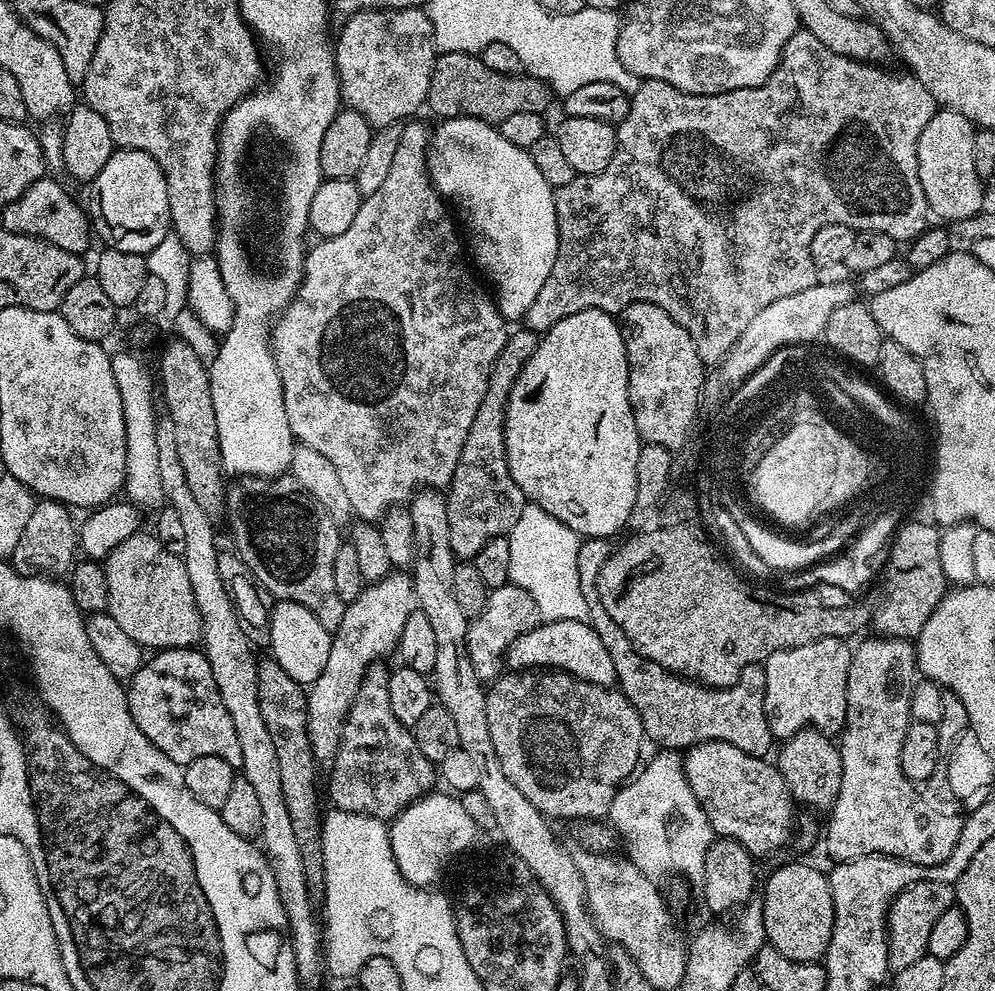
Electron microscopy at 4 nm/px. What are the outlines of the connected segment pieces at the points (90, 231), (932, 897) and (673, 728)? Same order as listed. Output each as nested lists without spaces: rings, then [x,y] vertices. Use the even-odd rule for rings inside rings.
[[[41,178],[30,185],[18,199],[10,202],[2,210],[2,226],[14,234],[33,236],[45,240],[48,244],[58,246],[67,252],[84,254],[94,241],[94,229],[90,217],[80,204],[56,180]]]
[[[920,880],[896,895],[896,901],[888,910],[888,966],[893,973],[914,966],[918,958],[926,955],[934,922],[954,907],[955,898],[955,887],[946,880]]]
[[[589,607],[588,620],[598,638],[602,638],[602,646],[610,650],[619,691],[638,710],[645,737],[651,743],[653,740],[664,750],[687,750],[694,744],[721,740],[738,746],[738,750],[746,750],[751,756],[769,755],[768,747],[774,744],[774,737],[764,709],[766,674],[760,664],[746,666],[740,681],[731,688],[709,688],[650,662],[636,650],[604,608]]]

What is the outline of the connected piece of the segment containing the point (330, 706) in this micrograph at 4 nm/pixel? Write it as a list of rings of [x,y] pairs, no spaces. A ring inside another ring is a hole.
[[[393,570],[380,580],[373,580],[345,607],[342,614],[342,622],[332,633],[332,645],[330,655],[326,658],[326,667],[322,674],[318,674],[316,681],[307,689],[308,698],[308,730],[317,737],[328,735],[335,737],[341,731],[345,717],[348,716],[348,708],[354,702],[354,698],[360,689],[360,683],[364,680],[365,673],[377,661],[376,656],[386,653],[390,648],[395,649],[400,642],[402,626],[406,626],[406,618],[410,618],[412,612],[417,611],[416,591],[412,585],[411,575],[407,571]]]

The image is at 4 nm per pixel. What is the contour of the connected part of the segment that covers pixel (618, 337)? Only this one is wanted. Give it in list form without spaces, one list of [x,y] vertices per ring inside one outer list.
[[[582,310],[578,314],[570,314],[562,318],[550,331],[543,333],[535,345],[532,357],[524,363],[524,369],[518,374],[514,386],[508,395],[508,405],[504,411],[504,445],[506,446],[506,462],[510,466],[510,474],[514,482],[522,490],[525,501],[538,505],[546,514],[554,514],[558,522],[570,526],[581,538],[608,538],[612,536],[628,519],[636,507],[636,483],[638,482],[638,454],[642,441],[638,434],[638,426],[634,422],[634,410],[630,402],[628,389],[628,355],[624,345],[624,334],[617,317],[603,310]]]

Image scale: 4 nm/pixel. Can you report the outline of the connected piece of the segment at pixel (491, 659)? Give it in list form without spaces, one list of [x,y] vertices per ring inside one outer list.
[[[509,582],[501,588],[491,589],[486,606],[468,626],[468,656],[481,681],[495,680],[498,675],[496,659],[499,656],[501,659],[519,636],[534,630],[541,622],[538,606],[525,588],[519,588],[518,585]]]

